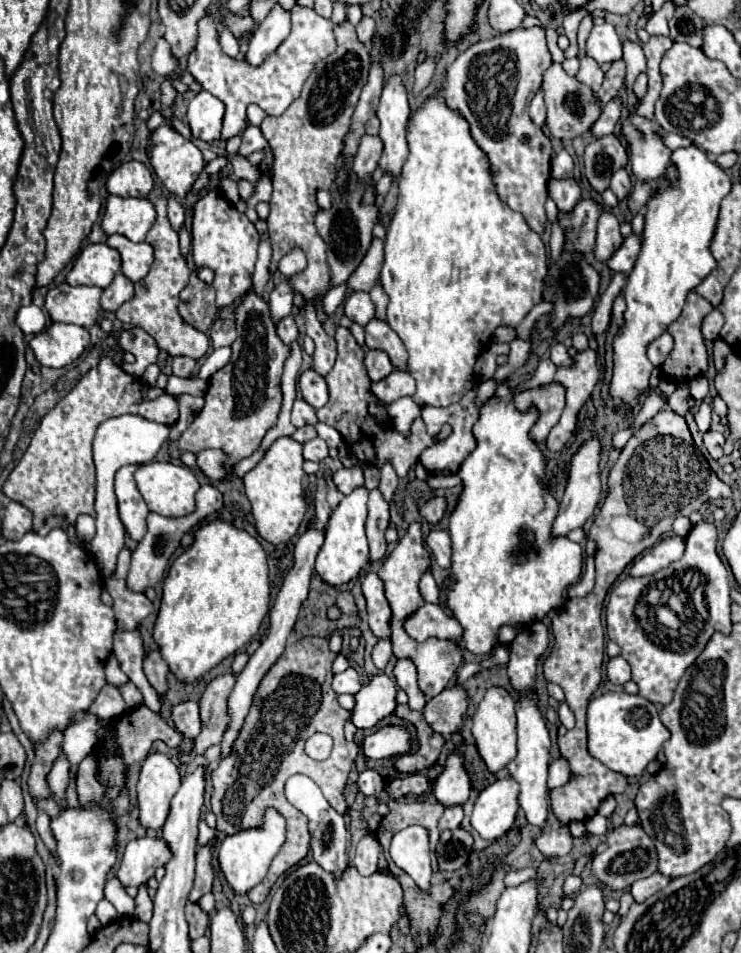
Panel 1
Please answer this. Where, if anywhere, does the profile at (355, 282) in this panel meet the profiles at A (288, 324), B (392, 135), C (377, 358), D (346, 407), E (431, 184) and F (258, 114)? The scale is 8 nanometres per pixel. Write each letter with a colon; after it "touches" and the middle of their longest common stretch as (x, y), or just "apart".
A: apart
B: apart
C: apart
D: apart
E: touches (381, 261)
F: apart

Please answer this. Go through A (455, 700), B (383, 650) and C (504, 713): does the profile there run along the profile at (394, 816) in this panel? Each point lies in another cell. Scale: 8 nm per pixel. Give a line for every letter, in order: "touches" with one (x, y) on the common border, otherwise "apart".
A: apart
B: apart
C: apart

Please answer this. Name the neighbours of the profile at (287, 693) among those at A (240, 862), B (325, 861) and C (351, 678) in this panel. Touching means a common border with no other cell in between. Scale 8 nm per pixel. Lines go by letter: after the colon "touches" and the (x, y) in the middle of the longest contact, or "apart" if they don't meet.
A: touches (260, 827)
B: touches (300, 810)
C: touches (332, 685)

